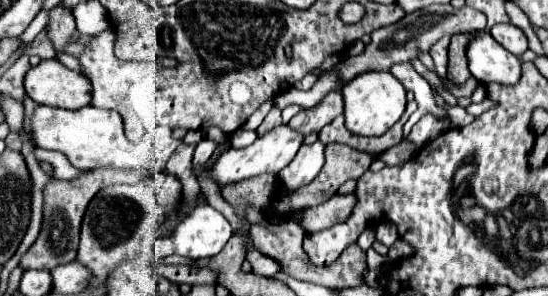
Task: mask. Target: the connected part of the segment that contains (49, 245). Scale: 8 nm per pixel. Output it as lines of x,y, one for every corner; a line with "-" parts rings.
103,167
103,169
91,169
81,173
75,179
59,181
51,179
43,189
43,225
39,239
31,245
31,249
23,255
21,267
23,269
53,269
63,263
71,263
77,257
77,245
79,245
79,227
83,213
93,199
93,195
113,183
133,183
135,177
131,171

